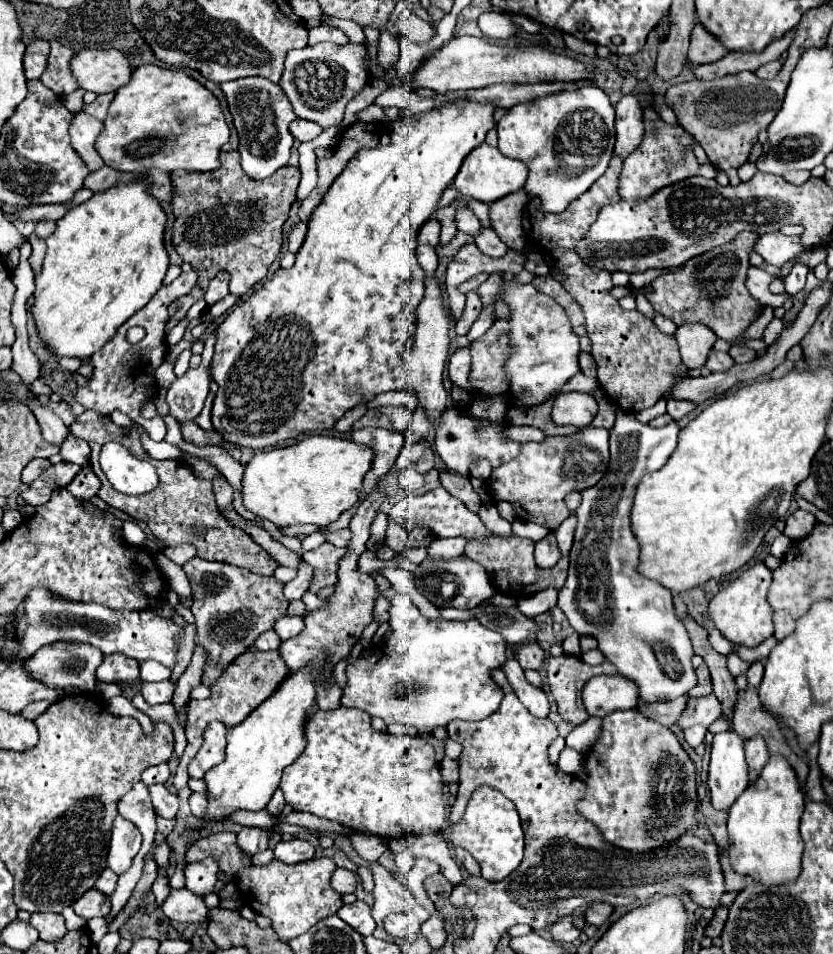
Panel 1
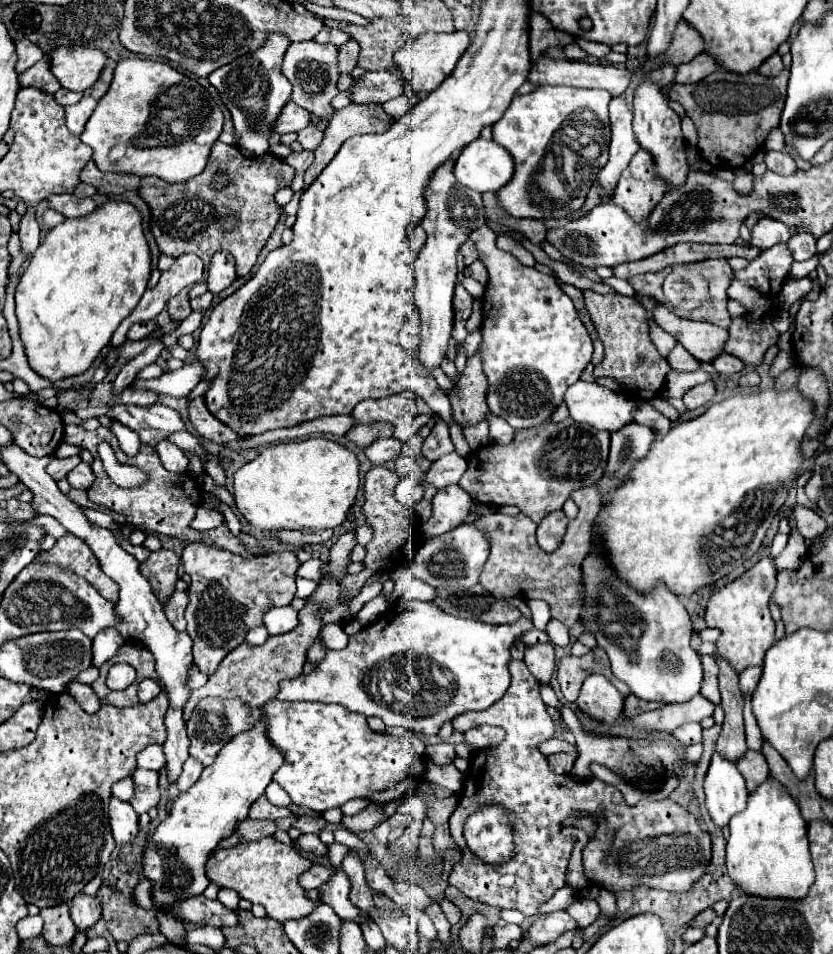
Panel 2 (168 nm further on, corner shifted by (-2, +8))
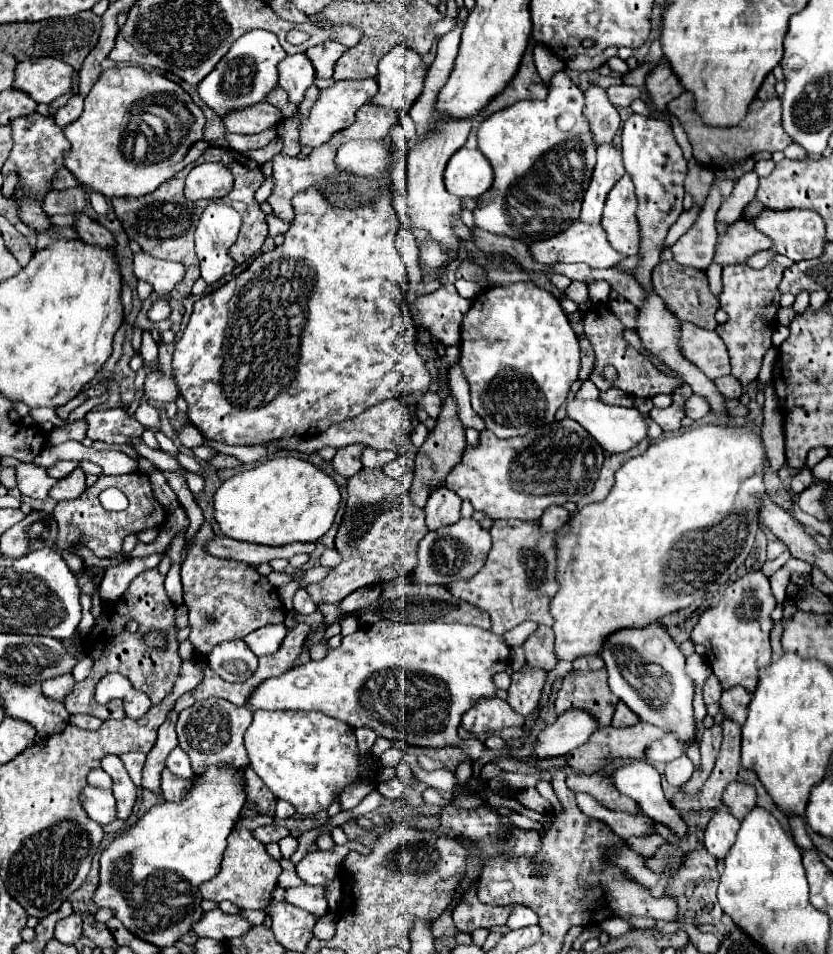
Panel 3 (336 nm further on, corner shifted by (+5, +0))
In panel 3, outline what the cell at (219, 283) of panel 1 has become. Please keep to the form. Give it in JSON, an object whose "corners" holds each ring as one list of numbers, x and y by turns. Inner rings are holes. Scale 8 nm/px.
{"corners":[[210,203,200,221,198,227,194,231,194,247,196,247,196,255,200,259,200,277,206,283,216,283,220,277,224,277,226,273,230,273,236,265,236,261,230,257,230,247,234,245,236,237,238,237,238,229,240,229,240,215,238,211,230,209,224,203]]}

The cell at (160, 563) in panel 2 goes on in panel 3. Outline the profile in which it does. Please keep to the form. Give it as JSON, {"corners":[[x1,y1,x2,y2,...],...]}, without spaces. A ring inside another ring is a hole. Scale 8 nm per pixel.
{"corners":[[150,569,150,571,140,573,138,577,134,577,130,581,128,589,122,593,120,599,116,599,114,603,104,603,104,611,94,619,94,625,92,625,90,633,86,635,86,655,92,657,94,665,90,669,90,675,84,681,74,683,72,693,68,693,68,697,64,697,62,703,66,705,68,713,70,715,86,713,86,715,100,717,102,721,124,717,124,709,122,709,120,699,112,699,106,705,100,705,94,699,94,687,106,673,120,673,120,675,128,677,130,683,138,691,142,691,150,697,152,703,160,703,170,693,170,689,178,677,180,663,182,663,182,659,178,655,178,639,176,639,178,629,174,623,174,611,176,611,176,605,166,595,164,577,158,573,158,569],[128,621,136,621,140,625,140,635,150,629,164,631,166,639,168,639,168,649,156,651,156,649,146,647,142,643,140,635,126,633]]}

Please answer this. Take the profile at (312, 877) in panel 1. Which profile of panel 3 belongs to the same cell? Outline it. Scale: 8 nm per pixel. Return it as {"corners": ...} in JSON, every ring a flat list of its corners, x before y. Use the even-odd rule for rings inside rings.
{"corners":[[236,827,234,833,230,833,230,837,228,837,228,847,226,847,226,853,222,859,220,873,216,877,212,877,210,881,206,881,200,887,200,893,204,899,216,901,216,903,228,899,234,905,238,905,240,909,262,909,262,911,266,911,266,907,270,903,270,893,276,887,280,873,282,873,280,863,274,861,266,853,264,845,258,839,254,839,252,831]]}

